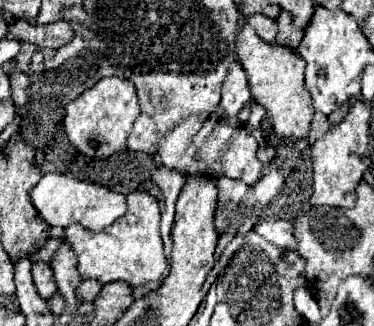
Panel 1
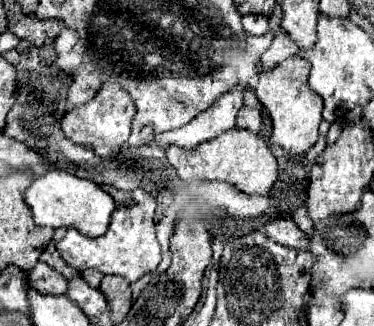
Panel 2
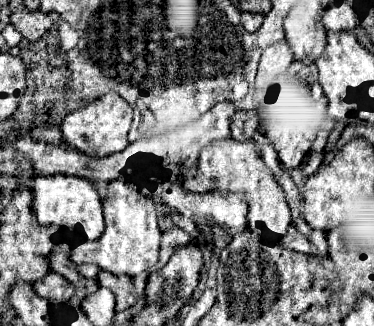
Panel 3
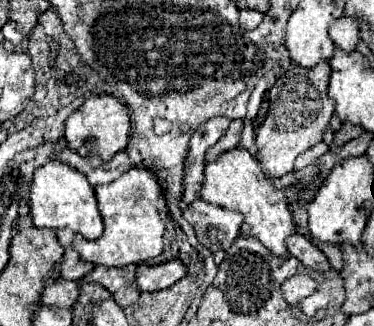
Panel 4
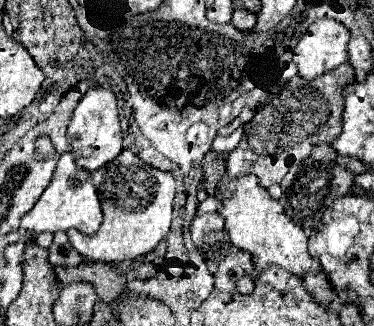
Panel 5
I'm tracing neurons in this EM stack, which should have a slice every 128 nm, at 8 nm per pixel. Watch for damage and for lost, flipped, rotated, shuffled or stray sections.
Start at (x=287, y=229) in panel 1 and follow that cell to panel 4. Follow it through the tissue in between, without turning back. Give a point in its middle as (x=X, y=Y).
(x=300, y=247)

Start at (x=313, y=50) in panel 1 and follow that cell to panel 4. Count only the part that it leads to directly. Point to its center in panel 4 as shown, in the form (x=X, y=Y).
(x=362, y=101)

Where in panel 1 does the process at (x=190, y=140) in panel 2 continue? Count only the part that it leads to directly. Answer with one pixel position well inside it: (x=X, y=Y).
(x=236, y=92)

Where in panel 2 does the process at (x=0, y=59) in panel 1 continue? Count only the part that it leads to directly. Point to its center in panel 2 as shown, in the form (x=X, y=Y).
(x=8, y=41)

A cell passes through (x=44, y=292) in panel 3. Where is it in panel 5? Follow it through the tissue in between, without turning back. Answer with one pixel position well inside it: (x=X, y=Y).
(x=76, y=308)

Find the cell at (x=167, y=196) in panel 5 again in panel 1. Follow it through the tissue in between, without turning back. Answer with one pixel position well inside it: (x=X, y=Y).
(x=131, y=251)

